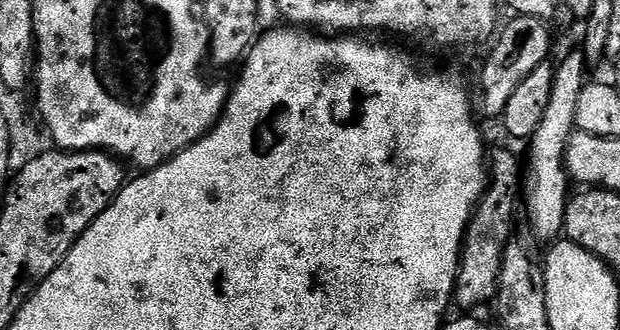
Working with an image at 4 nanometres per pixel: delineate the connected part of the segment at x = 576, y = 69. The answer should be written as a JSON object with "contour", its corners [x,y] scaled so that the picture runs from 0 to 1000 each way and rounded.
{"contour":[[[927,155],[898,188],[881,342],[852,427],[855,491],[845,500],[845,645],[848,633],[848,658],[855,667],[853,703],[869,733],[898,721],[913,676],[913,621],[923,594],[919,527],[913,521],[913,448],[919,412],[929,400],[929,324],[935,315],[935,276],[948,252],[945,218],[945,167],[937,155]]]}

